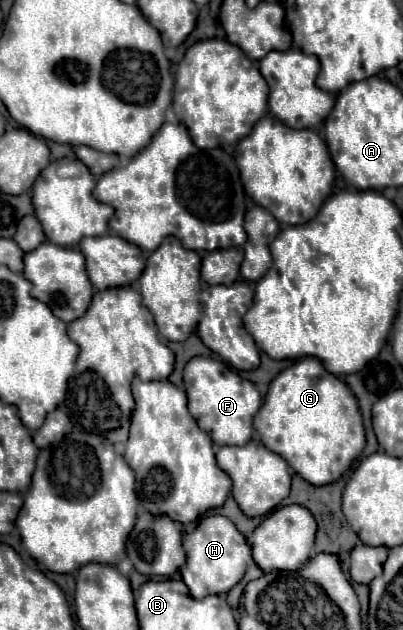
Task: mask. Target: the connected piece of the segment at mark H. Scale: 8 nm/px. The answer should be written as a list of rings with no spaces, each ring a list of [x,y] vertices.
[[[225,516],[201,518],[197,528],[183,538],[183,548],[187,554],[187,564],[181,568],[181,576],[193,598],[205,598],[207,594],[227,594],[243,578],[251,558],[251,548],[243,534]]]

